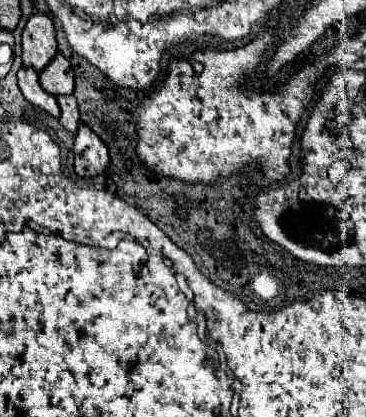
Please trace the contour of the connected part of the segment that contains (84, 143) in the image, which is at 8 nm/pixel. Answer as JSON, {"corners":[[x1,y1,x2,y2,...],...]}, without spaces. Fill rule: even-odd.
{"corners":[[80,124,74,140,74,170,82,178,102,174,110,164,106,144,86,126]]}

